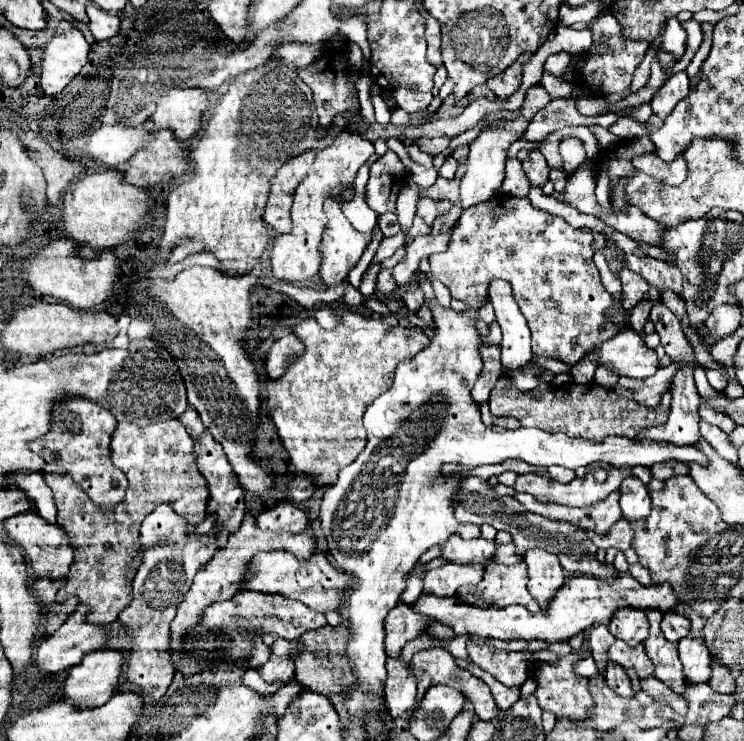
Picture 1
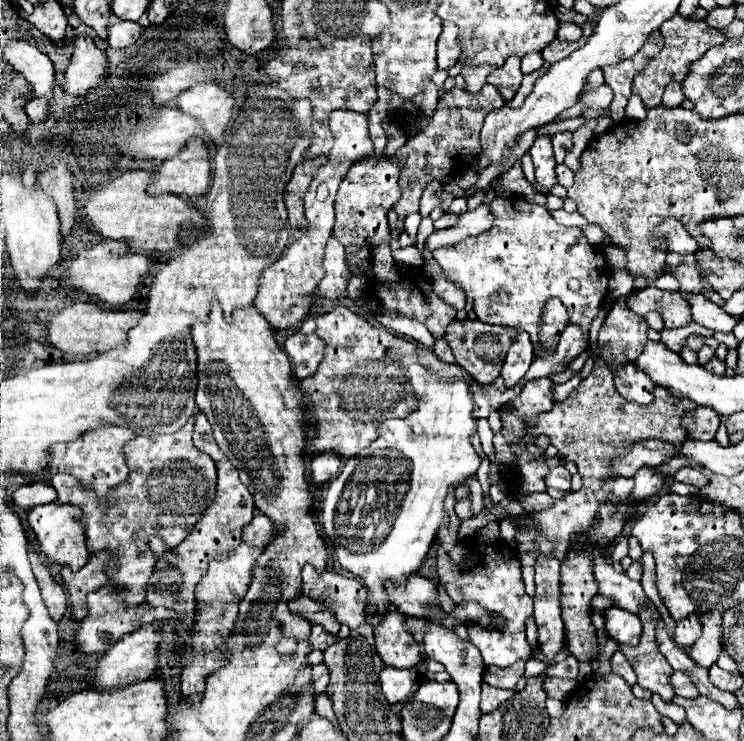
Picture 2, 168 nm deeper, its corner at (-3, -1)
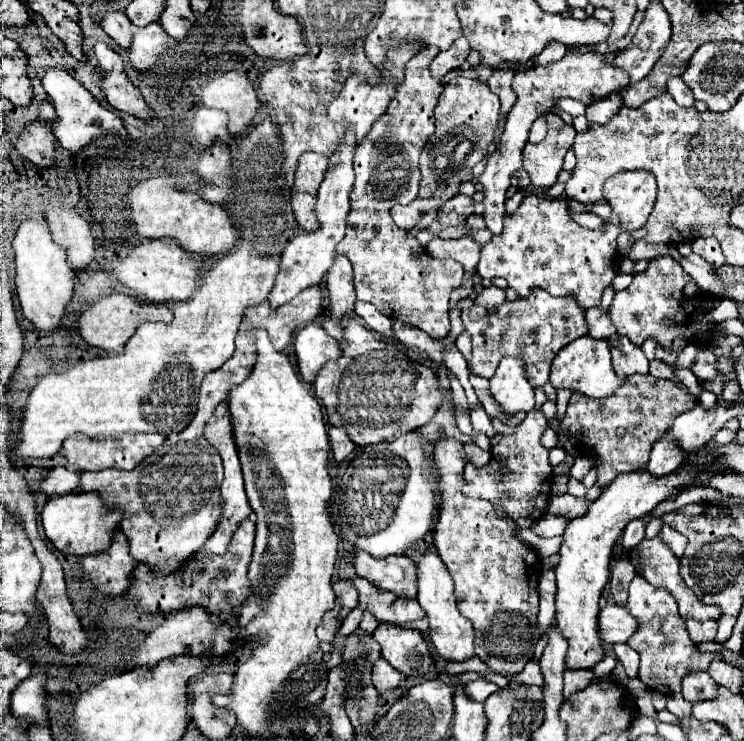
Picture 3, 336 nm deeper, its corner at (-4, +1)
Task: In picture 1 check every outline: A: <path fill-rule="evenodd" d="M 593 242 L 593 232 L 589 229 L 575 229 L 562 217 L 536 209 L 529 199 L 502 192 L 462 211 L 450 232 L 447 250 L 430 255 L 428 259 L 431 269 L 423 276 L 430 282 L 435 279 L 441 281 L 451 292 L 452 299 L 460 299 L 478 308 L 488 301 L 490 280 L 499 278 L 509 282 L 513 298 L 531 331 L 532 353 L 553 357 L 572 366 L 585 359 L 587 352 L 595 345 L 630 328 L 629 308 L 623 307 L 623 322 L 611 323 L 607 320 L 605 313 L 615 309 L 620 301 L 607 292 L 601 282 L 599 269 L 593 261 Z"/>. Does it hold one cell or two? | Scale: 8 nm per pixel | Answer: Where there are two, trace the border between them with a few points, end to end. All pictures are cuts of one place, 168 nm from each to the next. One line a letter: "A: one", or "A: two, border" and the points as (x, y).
A: one

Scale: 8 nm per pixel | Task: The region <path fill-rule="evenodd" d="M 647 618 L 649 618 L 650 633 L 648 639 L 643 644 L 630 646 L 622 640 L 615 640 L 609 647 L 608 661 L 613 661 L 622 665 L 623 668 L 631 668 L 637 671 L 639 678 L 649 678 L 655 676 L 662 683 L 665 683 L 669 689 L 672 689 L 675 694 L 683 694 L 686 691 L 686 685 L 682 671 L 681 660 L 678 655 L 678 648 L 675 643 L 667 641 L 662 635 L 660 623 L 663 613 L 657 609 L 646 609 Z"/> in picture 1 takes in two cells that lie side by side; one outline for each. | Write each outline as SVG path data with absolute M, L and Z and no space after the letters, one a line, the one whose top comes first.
M646 609L646 612L650 633L643 645L645 654L653 662L654 676L665 683L675 694L683 694L688 683L683 676L677 645L667 641L662 635L660 623L663 613L657 609Z
M615 640L609 647L608 661L618 663L623 668L633 667L639 678L654 676L653 662L645 654L643 644L630 646L622 640Z

